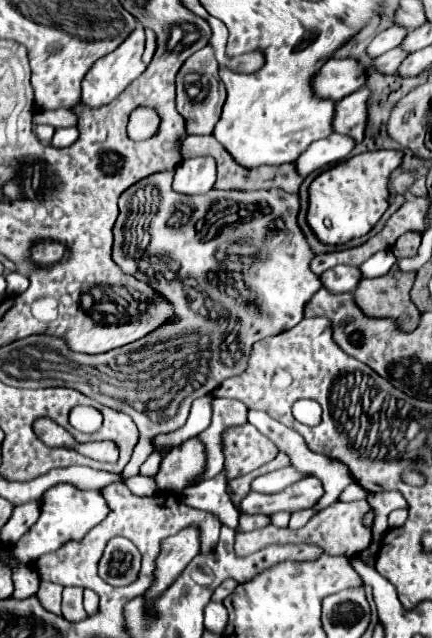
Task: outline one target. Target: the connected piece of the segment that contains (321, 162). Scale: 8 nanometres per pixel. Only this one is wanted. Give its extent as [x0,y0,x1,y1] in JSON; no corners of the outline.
[295,134,355,174]

